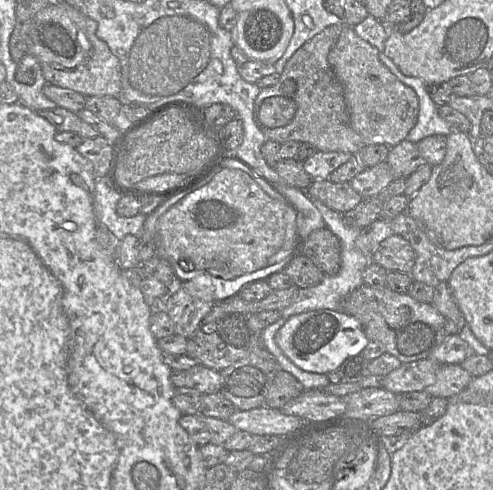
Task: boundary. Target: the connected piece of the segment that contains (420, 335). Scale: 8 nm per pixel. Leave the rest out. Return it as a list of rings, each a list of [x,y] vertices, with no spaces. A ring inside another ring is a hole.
[[[361,285],[341,300],[341,311],[356,318],[368,338],[368,344],[361,352],[364,361],[373,360],[388,353],[401,363],[408,363],[430,354],[450,335],[447,320],[432,303],[422,303],[406,293],[397,293],[387,287]]]

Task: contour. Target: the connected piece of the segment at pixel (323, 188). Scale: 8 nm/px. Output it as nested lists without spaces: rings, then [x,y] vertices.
[[[329,179],[314,180],[304,191],[314,202],[321,202],[339,213],[352,210],[363,200],[361,195],[352,188],[350,182],[334,183]]]

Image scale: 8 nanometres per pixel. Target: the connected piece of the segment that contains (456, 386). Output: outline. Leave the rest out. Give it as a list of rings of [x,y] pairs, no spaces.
[[[442,364],[434,383],[424,390],[432,397],[450,398],[464,390],[472,379],[472,375],[460,364]]]

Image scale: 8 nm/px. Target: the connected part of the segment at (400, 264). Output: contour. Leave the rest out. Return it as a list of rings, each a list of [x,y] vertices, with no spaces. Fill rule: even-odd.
[[[397,234],[383,240],[371,255],[371,262],[388,271],[410,273],[415,261],[416,254],[411,244]]]

